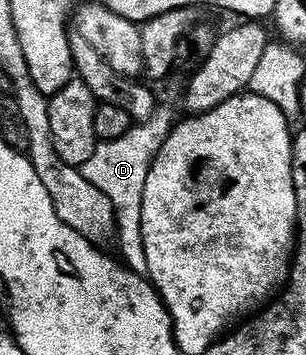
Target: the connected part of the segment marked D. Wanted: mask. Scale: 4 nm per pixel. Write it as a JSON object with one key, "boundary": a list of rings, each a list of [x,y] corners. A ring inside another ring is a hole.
{"boundary":[[[157,108],[152,117],[133,125],[132,130],[124,136],[109,142],[100,142],[94,156],[86,160],[83,172],[86,180],[94,184],[106,196],[110,196],[110,204],[114,204],[116,228],[118,231],[118,247],[124,253],[123,265],[135,274],[147,275],[146,244],[142,240],[142,204],[146,192],[146,176],[150,176],[152,161],[158,156],[162,144],[167,140],[174,125],[174,117],[168,110]]]}

